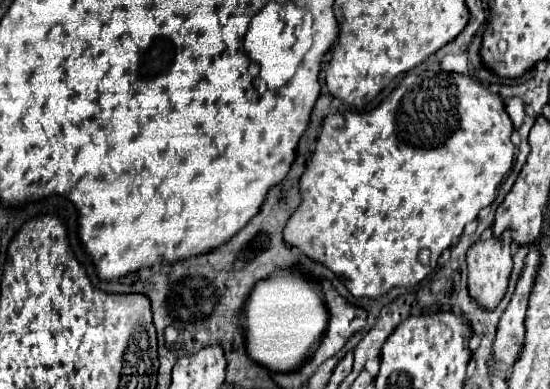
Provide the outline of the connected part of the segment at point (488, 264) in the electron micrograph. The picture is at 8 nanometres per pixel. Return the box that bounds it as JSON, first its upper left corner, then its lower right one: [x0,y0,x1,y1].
[467,231,511,311]

